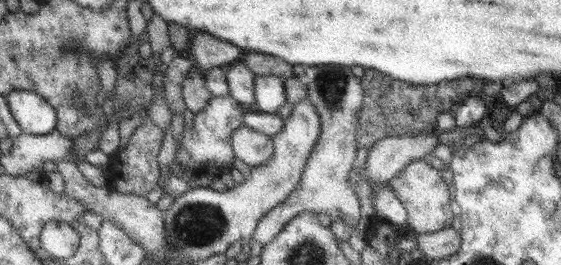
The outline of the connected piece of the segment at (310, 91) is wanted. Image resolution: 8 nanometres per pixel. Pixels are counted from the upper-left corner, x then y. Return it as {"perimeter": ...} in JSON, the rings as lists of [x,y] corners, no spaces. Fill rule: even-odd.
{"perimeter":[[[323,65],[305,67],[301,80],[306,85],[306,98],[318,114],[320,133],[315,144],[310,148],[298,185],[280,204],[259,219],[251,238],[259,242],[261,248],[282,229],[282,226],[285,226],[290,218],[301,212],[325,212],[325,214],[347,218],[344,224],[348,230],[355,226],[361,212],[358,196],[348,183],[358,149],[356,130],[358,112],[362,107],[364,95],[360,81],[347,67]]]}

